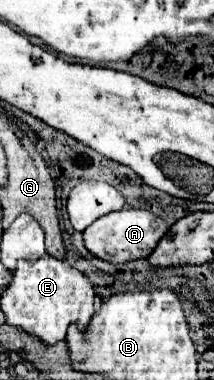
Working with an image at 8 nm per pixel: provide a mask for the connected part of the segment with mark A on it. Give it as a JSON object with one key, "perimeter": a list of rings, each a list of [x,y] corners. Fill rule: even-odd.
{"perimeter":[[[119,210],[95,220],[83,232],[83,244],[91,256],[107,260],[111,264],[123,264],[129,260],[147,258],[155,250],[157,242],[167,234],[167,230],[167,224],[161,218],[153,216],[149,210]]]}

